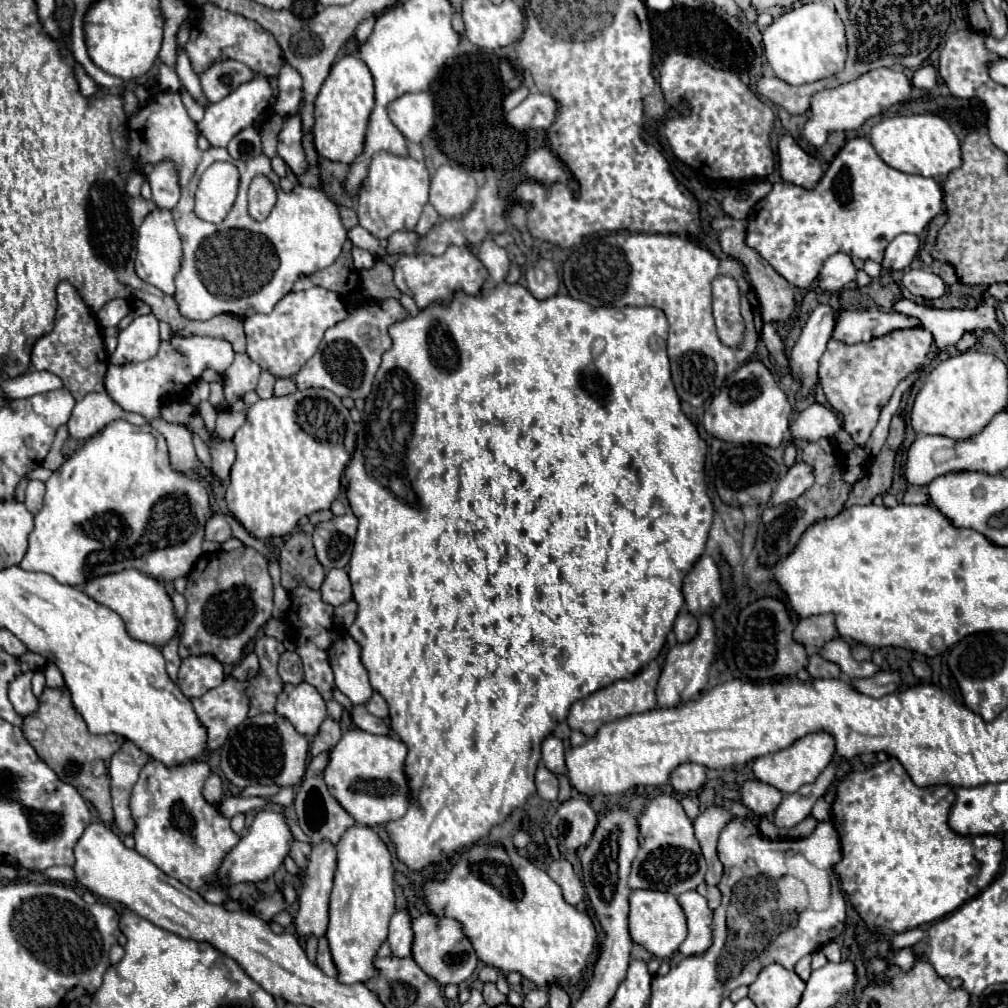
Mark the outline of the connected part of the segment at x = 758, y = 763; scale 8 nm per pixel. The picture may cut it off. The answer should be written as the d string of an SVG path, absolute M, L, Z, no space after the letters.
M818 731L818 733L808 733L804 735L802 739L798 739L796 743L792 743L790 747L786 749L780 749L776 753L770 753L770 755L764 755L764 757L758 757L754 761L754 775L756 779L768 783L768 785L774 785L776 789L780 789L782 793L794 793L796 789L800 789L802 785L806 783L812 783L816 781L816 777L826 769L826 765L832 761L834 757L834 737L826 731Z

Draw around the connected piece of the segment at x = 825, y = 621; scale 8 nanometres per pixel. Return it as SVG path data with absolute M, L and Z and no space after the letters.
M816 615L816 617L806 617L796 623L796 629L792 633L794 641L810 647L810 649L820 649L826 641L836 637L836 627L834 627L834 615Z

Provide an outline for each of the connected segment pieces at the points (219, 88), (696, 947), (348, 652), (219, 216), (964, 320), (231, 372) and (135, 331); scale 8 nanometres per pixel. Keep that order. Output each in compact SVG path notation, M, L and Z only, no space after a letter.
M226 59L212 63L204 73L200 73L200 85L208 101L216 103L224 99L228 93L232 93L238 85L250 81L252 77L254 73L250 71L250 67L246 67L240 61Z
M696 891L682 893L678 897L678 903L682 905L688 919L688 937L678 951L686 957L704 953L712 945L712 909L708 907L706 899Z
M346 633L330 649L330 665L334 669L336 687L352 701L352 705L366 705L374 689L368 681L368 671L360 659L358 643Z
M212 163L201 175L195 213L210 223L220 223L232 209L238 192L238 169L232 163Z
M902 297L896 301L894 311L920 319L922 327L934 335L938 349L946 349L948 345L958 343L964 331L986 329L996 333L1000 329L996 309L986 303L978 303L976 309L932 309Z
M238 353L234 363L220 375L224 381L224 403L216 407L216 411L230 409L238 399L242 399L244 393L254 391L260 377L260 367L246 355Z
M150 315L136 317L124 331L118 335L118 347L110 355L114 365L126 365L134 361L152 359L158 353L160 335L158 335L158 319Z

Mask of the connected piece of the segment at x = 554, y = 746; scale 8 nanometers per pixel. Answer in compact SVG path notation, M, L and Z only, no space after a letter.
M548 735L542 741L542 763L554 773L566 771L566 767L564 767L564 747L562 747L562 741L558 737Z

